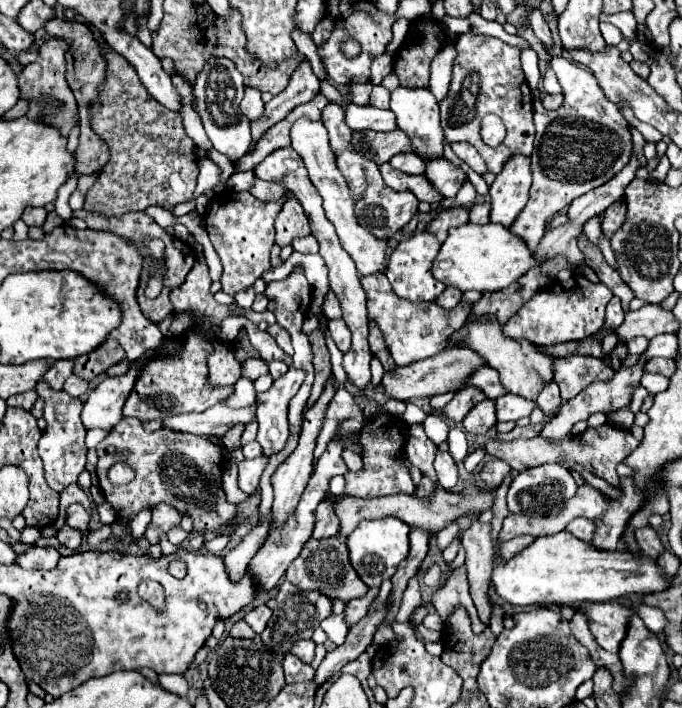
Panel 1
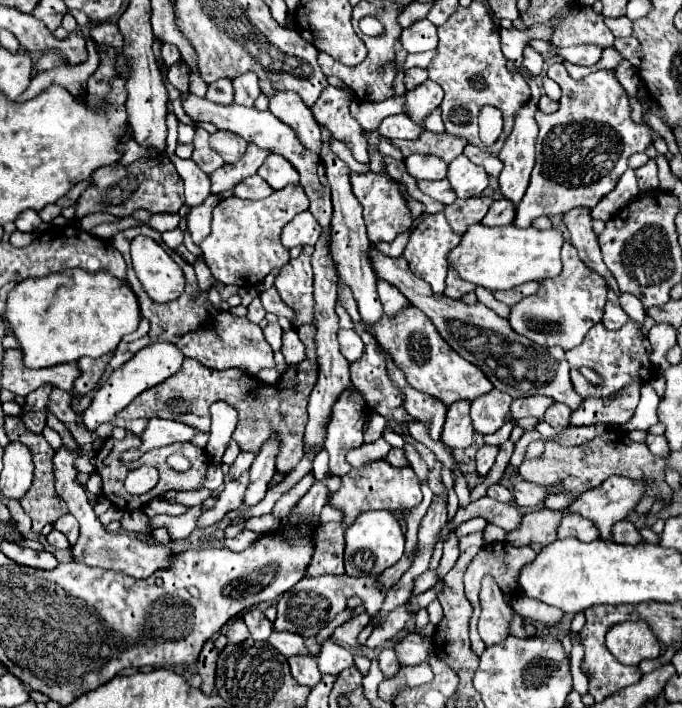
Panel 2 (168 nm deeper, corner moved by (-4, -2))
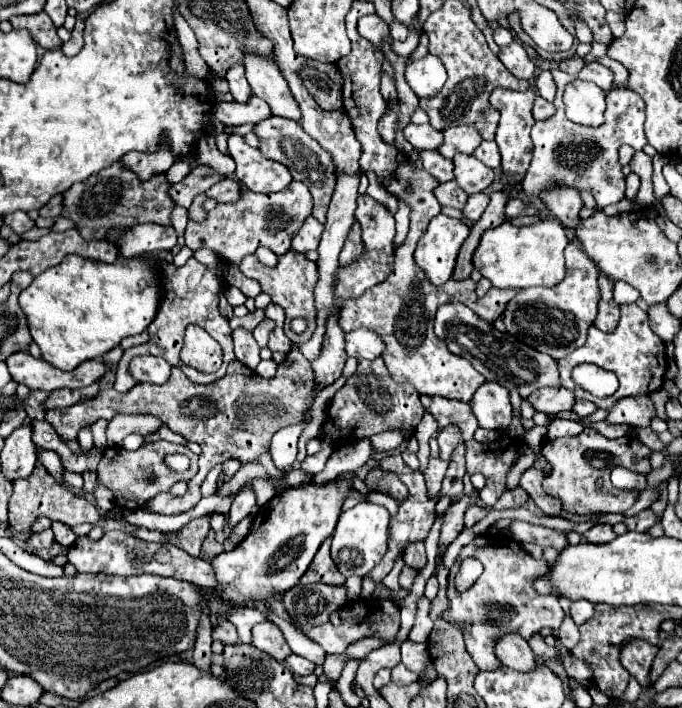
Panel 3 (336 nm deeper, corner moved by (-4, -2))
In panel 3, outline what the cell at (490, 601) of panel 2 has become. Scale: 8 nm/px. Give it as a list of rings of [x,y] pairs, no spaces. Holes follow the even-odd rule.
[[[505,634],[503,638],[499,638],[495,652],[497,652],[497,658],[505,666],[509,666],[517,672],[529,672],[537,666],[537,658],[535,658],[529,642],[523,640],[519,634]]]

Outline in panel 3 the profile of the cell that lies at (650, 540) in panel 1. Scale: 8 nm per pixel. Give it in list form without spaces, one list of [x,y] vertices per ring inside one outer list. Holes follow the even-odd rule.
[[[595,524],[595,526],[589,528],[587,532],[583,532],[581,538],[583,538],[585,542],[605,544],[605,542],[611,542],[611,540],[615,538],[615,532],[613,532],[611,526],[607,526],[607,524]]]

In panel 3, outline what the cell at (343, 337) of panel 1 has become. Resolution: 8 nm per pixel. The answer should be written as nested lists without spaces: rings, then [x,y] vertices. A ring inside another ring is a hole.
[[[359,328],[349,334],[345,334],[345,350],[349,356],[355,358],[365,358],[365,360],[375,360],[385,352],[385,342],[369,328]]]

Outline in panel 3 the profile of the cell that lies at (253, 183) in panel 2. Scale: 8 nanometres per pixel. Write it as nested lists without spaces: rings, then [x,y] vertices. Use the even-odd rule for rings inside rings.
[[[225,178],[217,184],[213,184],[213,188],[209,188],[209,192],[205,192],[207,198],[213,198],[217,202],[233,202],[239,198],[239,182],[235,178]]]

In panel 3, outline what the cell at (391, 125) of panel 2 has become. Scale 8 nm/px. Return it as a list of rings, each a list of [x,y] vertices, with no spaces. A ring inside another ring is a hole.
[[[409,124],[403,134],[417,150],[437,150],[443,144],[443,132],[433,130],[431,124]]]

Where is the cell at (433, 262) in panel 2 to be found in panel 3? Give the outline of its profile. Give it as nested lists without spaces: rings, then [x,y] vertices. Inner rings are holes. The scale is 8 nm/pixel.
[[[439,214],[429,222],[427,232],[417,244],[415,260],[435,286],[445,284],[451,278],[459,248],[467,236],[469,226],[445,214]]]

